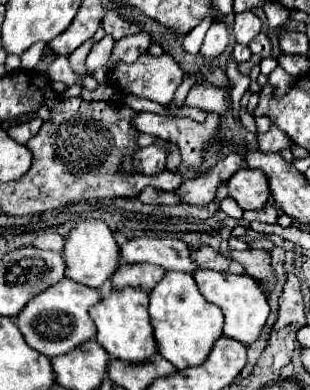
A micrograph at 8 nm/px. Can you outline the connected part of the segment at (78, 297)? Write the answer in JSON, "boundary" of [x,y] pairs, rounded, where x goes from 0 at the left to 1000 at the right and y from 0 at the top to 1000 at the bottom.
{"boundary":[[[203,715],[177,726],[165,741],[145,741],[139,751],[113,756],[106,772],[74,787],[74,803],[61,803],[55,833],[94,890],[119,895],[152,915],[184,915],[287,869],[306,869],[306,833],[287,813],[287,787],[319,772],[319,746],[255,731],[229,715]]]}

